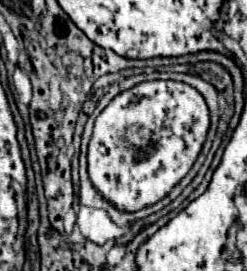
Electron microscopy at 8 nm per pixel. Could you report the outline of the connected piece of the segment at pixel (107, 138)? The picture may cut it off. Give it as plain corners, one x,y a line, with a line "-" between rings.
145,81
119,93
95,119
89,179
125,213
161,201
189,173
209,129
209,109
197,89
177,81

